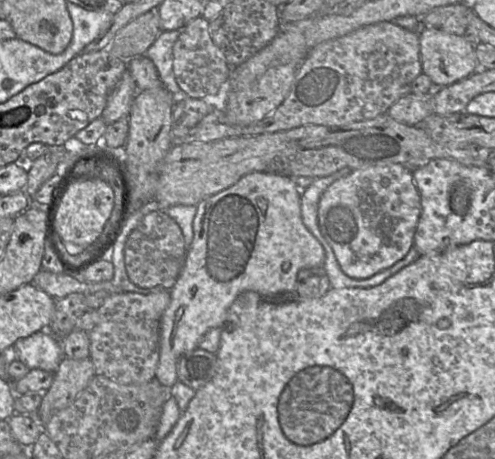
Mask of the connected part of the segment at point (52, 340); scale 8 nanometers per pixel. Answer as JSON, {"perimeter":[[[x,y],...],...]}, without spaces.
{"perimeter":[[[41,330],[19,339],[10,350],[29,369],[55,373],[64,357],[62,343],[49,330]]]}

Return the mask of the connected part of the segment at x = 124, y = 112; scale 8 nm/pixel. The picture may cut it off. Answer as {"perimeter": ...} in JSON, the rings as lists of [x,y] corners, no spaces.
{"perimeter":[[[127,70],[110,93],[101,118],[109,125],[123,117],[128,117],[137,92],[136,82]]]}

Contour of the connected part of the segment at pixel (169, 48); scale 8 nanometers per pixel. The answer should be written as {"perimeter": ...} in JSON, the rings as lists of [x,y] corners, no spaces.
{"perimeter":[[[181,30],[161,31],[144,54],[155,64],[163,86],[172,94],[175,103],[189,97],[178,85],[173,71],[173,47],[180,32]]]}

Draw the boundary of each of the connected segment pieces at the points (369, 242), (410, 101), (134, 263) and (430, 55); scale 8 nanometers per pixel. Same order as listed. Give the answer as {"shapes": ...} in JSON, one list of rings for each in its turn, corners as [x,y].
{"shapes":[[[[404,164],[372,165],[353,170],[324,191],[318,207],[319,228],[347,276],[369,278],[409,252],[421,214],[420,193],[413,178],[413,169]]],[[[412,92],[401,97],[387,111],[394,120],[407,125],[419,125],[434,114],[431,95],[416,95]]],[[[165,210],[147,214],[130,233],[125,245],[125,266],[130,280],[140,288],[163,286],[170,290],[186,260],[188,247],[177,222]]],[[[421,27],[419,31],[422,73],[432,81],[434,88],[450,86],[474,74],[479,69],[476,46],[464,35],[447,33],[439,29]]]]}

